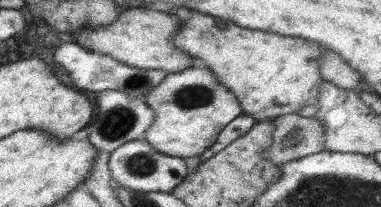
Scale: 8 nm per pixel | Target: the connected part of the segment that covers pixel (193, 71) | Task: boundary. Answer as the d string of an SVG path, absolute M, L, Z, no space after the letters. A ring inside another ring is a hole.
M190 66L182 72L168 72L156 88L142 96L142 100L155 116L143 139L156 152L181 159L197 157L208 150L224 126L243 114L239 100L204 67Z

